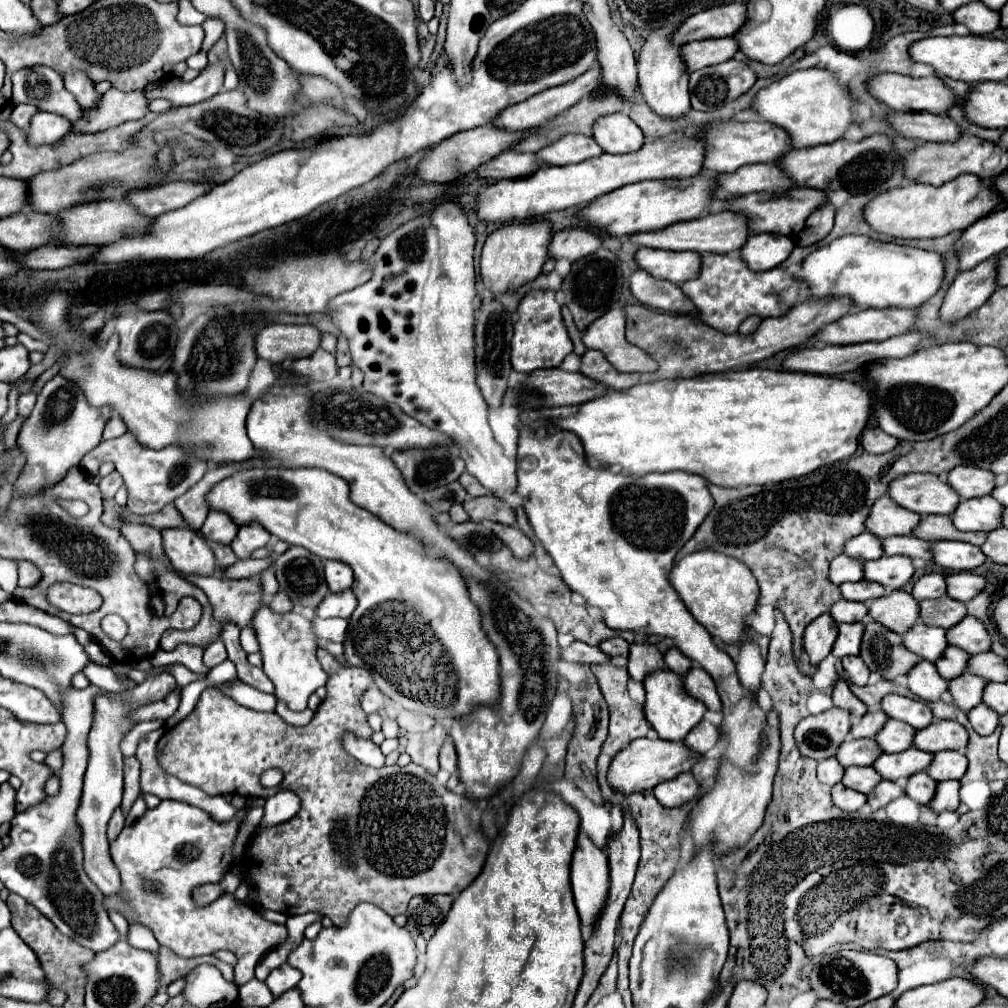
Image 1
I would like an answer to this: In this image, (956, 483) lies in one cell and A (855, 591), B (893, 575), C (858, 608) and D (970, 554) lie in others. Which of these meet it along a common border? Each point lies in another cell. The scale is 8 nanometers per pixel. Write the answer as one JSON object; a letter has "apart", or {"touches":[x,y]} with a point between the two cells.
{"A":"apart","B":"apart","C":"apart","D":"apart"}

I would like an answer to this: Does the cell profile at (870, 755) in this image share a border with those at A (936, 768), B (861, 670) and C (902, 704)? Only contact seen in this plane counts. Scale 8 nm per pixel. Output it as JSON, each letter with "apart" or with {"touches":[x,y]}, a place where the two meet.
{"A":"apart","B":"apart","C":"apart"}

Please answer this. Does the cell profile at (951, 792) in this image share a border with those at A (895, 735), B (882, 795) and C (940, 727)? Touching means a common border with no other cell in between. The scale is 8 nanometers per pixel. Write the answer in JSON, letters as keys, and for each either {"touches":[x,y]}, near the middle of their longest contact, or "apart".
{"A":"apart","B":"apart","C":"apart"}

